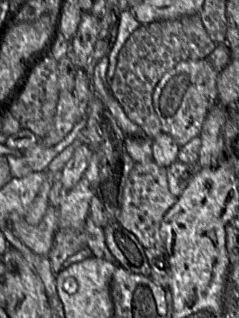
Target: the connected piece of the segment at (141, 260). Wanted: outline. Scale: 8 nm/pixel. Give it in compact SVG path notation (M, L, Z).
M116 221L105 226L104 235L105 243L117 265L134 274L151 276L152 268L146 249L133 233Z

